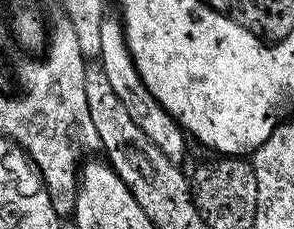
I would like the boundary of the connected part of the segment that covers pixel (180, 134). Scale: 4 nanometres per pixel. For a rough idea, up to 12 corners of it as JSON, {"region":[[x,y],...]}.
{"region":[[118,17],[101,20],[97,65],[137,128],[182,163],[188,135],[145,88]]}

